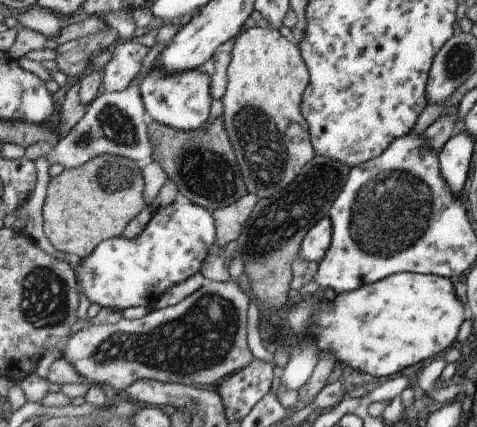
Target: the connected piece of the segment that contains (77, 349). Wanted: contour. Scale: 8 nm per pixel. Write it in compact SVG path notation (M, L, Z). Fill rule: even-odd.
M205 280L194 293L182 301L165 308L127 320L122 318L113 324L92 324L72 333L67 341L62 358L88 382L102 385L112 394L125 389L138 380L152 380L159 384L212 385L224 375L240 371L254 357L246 346L246 311L250 299L236 284L229 281Z

